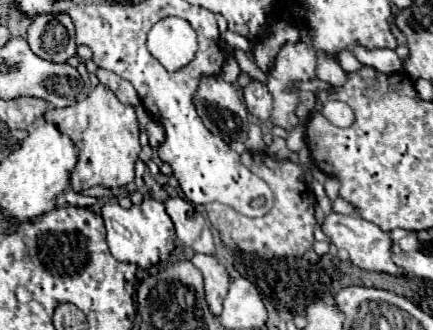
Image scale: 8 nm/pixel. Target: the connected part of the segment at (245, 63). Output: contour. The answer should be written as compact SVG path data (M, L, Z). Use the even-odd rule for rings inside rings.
M236 50L234 56L236 56L236 60L238 60L242 72L244 72L250 80L256 80L256 82L266 84L266 74L264 74L256 64L254 64L254 60L250 60L250 58L248 58L244 52L240 52L240 50Z

